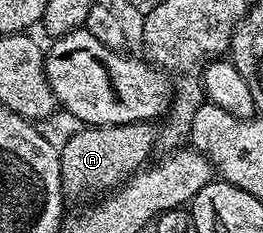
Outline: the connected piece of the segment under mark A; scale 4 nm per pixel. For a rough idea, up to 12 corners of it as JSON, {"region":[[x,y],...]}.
{"region":[[149,121],[96,125],[61,142],[67,198],[109,194],[156,149]]}

